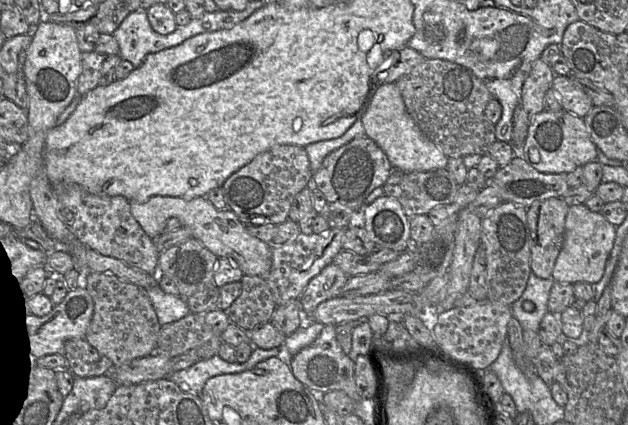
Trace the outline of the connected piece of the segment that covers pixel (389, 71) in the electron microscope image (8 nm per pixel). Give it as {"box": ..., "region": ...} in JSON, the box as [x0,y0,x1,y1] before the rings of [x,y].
{"box":[372,46,424,86],"region":[[[407,46],[400,50],[391,51],[388,57],[373,70],[372,81],[379,86],[395,83],[424,60],[421,53]]]}

